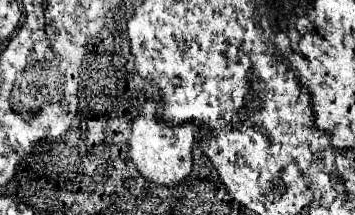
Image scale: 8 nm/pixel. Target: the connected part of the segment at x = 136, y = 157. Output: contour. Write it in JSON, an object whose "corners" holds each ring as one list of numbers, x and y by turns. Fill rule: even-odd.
{"corners":[[147,99,143,111,133,121,133,131,129,139,129,157,137,165,139,173,157,185,175,185,187,177,187,169,193,169,193,143,195,143,195,127,177,127,167,121,155,119,157,101],[169,129,175,141,169,141]]}

